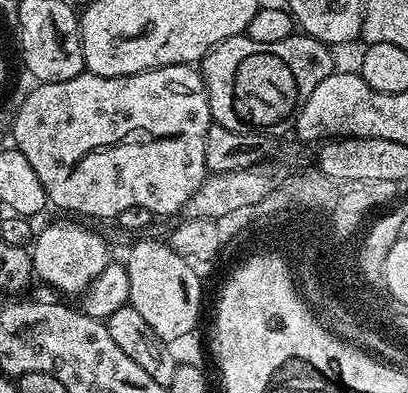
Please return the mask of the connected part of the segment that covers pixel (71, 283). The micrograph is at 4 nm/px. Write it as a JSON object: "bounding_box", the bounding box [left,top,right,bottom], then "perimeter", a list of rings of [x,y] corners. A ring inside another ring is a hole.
{"bounding_box":[30,224,113,293],"perimeter":[[[51,224],[48,228],[40,227],[37,235],[30,245],[31,266],[36,277],[39,276],[44,285],[50,286],[60,293],[75,292],[82,293],[84,288],[88,288],[93,282],[93,278],[97,278],[97,274],[101,274],[101,270],[105,270],[105,266],[112,263],[113,256],[107,249],[107,244],[94,232],[91,228],[82,228],[79,224]]]}

